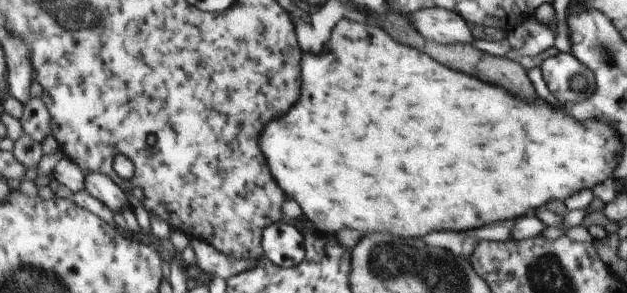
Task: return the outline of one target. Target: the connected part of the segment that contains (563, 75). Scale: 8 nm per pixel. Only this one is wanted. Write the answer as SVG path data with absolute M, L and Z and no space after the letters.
M558 52L556 55L543 60L539 66L543 82L548 91L563 105L571 106L575 101L582 98L586 91L575 92L570 85L569 80L573 73L577 73L584 78L586 87L594 85L592 71L588 71L570 52Z

